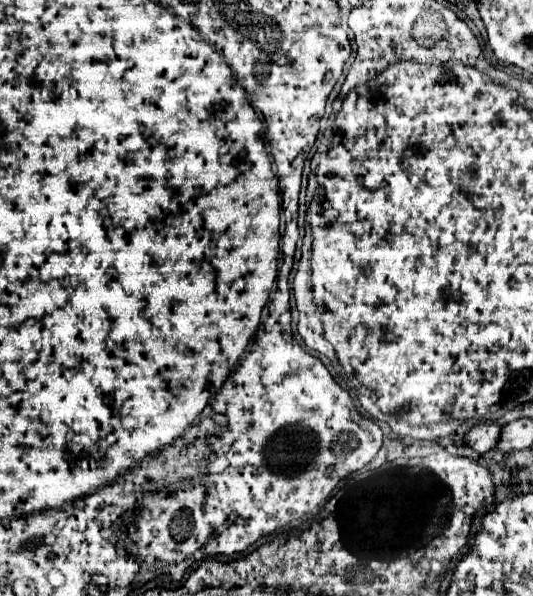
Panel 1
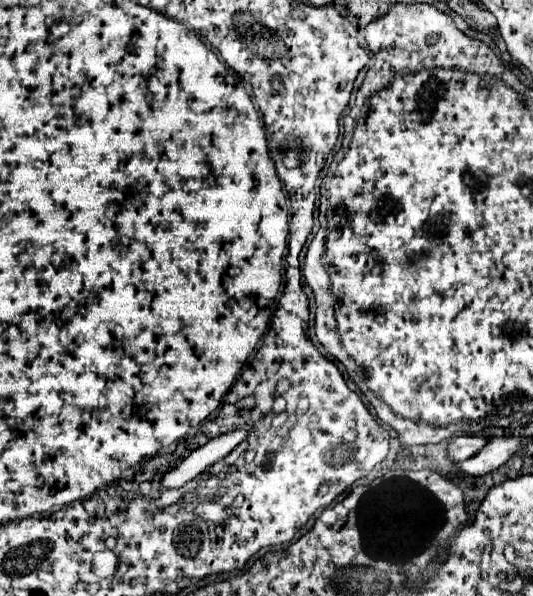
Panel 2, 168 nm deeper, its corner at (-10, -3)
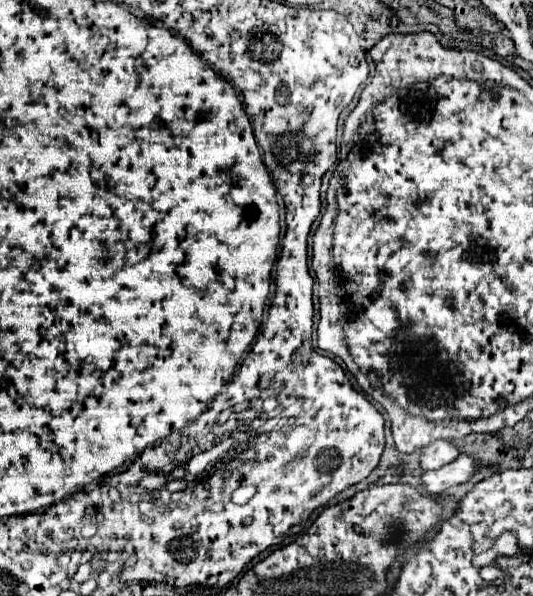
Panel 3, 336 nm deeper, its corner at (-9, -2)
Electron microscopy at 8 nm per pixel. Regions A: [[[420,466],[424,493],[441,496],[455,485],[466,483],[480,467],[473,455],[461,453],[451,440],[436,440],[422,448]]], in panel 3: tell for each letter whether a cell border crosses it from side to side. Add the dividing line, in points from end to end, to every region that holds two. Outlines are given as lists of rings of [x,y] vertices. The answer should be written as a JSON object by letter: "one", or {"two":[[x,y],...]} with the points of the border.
{"A":{"two":[[461,454],[437,469],[429,469],[423,472]]}}

